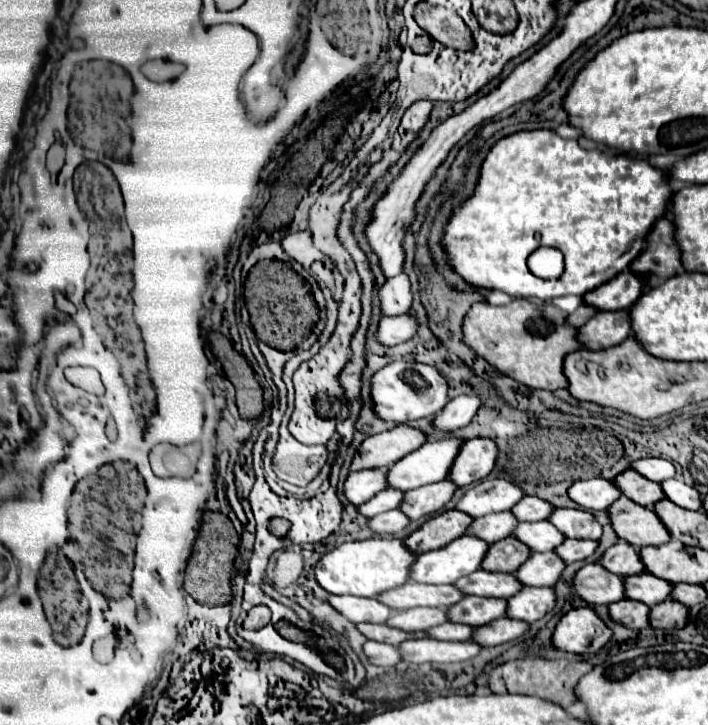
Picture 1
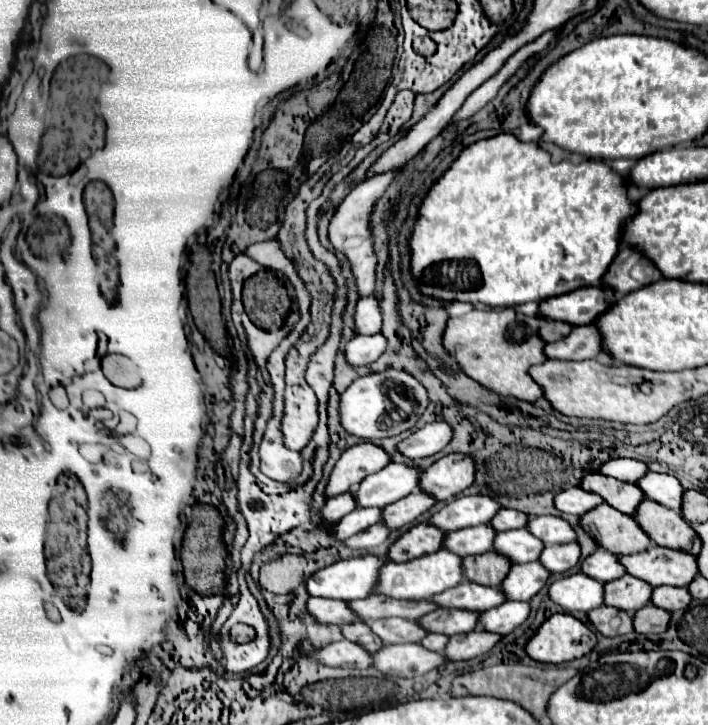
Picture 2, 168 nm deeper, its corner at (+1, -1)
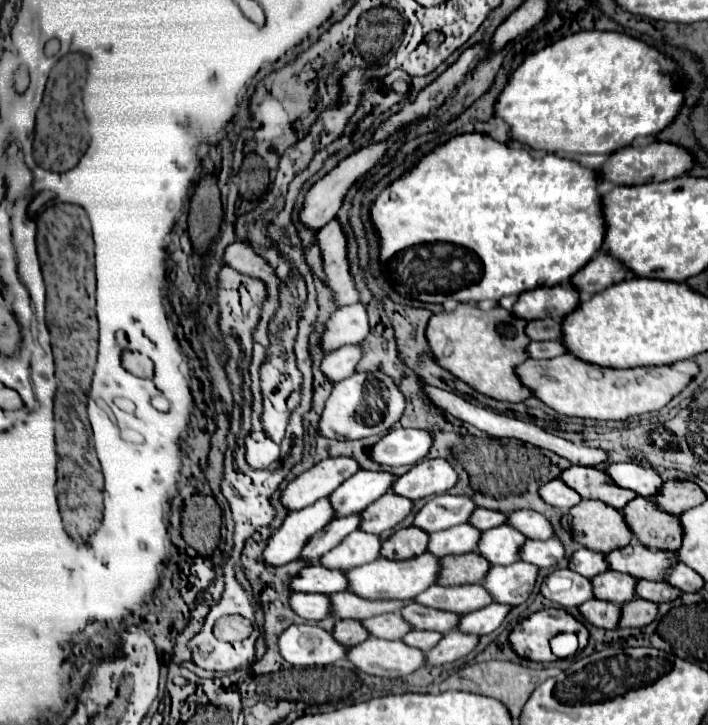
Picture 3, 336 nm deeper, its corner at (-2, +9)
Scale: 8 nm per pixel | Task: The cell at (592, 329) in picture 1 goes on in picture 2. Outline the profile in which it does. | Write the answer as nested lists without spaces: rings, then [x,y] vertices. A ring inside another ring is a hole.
[[[593,324],[577,326],[571,334],[555,344],[545,346],[549,360],[589,360],[601,356],[601,336]]]

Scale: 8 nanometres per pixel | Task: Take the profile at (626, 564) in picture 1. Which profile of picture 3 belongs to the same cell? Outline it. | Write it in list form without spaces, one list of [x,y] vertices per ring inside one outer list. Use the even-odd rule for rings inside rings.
[[[580,546],[574,552],[572,560],[570,560],[570,568],[574,572],[580,572],[582,576],[586,576],[586,578],[592,580],[600,572],[606,572],[608,570],[608,560],[606,560],[606,554],[604,552],[596,552],[596,550],[590,550],[590,548]]]

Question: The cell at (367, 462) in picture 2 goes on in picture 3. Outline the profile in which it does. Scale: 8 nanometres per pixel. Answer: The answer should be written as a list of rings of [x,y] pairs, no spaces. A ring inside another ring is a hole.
[[[326,458],[318,462],[312,470],[300,474],[282,492],[282,502],[290,510],[298,510],[314,504],[320,498],[330,496],[344,480],[348,480],[360,464],[354,458]]]

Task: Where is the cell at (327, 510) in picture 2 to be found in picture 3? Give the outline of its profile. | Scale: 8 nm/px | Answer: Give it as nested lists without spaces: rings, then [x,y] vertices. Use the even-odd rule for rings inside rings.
[[[322,498],[308,508],[290,512],[280,530],[270,536],[264,550],[264,560],[272,566],[284,566],[298,558],[308,538],[324,528],[334,516],[336,512],[330,498]]]

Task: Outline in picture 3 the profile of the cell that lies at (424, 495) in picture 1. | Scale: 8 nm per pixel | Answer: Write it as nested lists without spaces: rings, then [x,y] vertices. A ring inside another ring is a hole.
[[[388,492],[362,512],[360,530],[368,530],[376,534],[392,530],[396,524],[400,524],[410,514],[412,504],[414,504],[412,500],[400,494]]]

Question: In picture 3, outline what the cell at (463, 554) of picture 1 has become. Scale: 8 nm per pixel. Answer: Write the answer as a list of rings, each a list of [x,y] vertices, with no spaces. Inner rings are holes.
[[[424,552],[422,556],[414,556],[408,560],[388,560],[388,558],[378,558],[374,562],[368,562],[360,568],[352,568],[346,572],[348,582],[350,582],[350,590],[356,592],[362,598],[370,598],[370,600],[384,600],[384,598],[414,598],[420,592],[424,592],[426,588],[430,588],[432,584],[438,582],[440,578],[440,558],[434,556],[432,552]]]

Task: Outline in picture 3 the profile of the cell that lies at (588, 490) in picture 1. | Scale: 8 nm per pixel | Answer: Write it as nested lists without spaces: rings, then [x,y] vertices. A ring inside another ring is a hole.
[[[556,478],[556,480],[548,482],[548,484],[544,484],[544,486],[540,488],[540,496],[542,496],[550,506],[560,508],[562,512],[570,510],[572,506],[576,506],[576,504],[582,500],[582,496],[580,496],[576,490],[572,490],[570,486],[566,486],[560,478]]]

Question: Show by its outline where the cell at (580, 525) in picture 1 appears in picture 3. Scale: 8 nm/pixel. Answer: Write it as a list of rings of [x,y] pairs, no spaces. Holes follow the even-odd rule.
[[[516,510],[510,514],[508,522],[514,528],[520,528],[520,532],[524,532],[532,540],[548,540],[554,536],[552,522],[544,514],[534,510]]]

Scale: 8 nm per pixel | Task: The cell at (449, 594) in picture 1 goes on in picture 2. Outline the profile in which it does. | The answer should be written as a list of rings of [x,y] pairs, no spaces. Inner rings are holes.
[[[371,594],[367,598],[361,600],[353,600],[349,602],[349,608],[357,614],[357,618],[361,622],[369,622],[369,620],[379,620],[379,618],[391,618],[391,616],[399,616],[399,618],[409,618],[409,620],[417,620],[421,616],[425,616],[427,612],[435,610],[437,606],[433,606],[431,602],[419,600],[419,602],[405,602],[405,600],[393,600],[393,598],[385,598],[385,596],[377,596]]]

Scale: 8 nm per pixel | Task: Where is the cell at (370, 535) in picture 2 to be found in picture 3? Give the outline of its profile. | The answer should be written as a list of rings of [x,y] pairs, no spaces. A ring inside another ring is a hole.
[[[356,530],[348,534],[336,548],[326,552],[320,558],[320,564],[326,568],[356,568],[368,564],[380,556],[380,538],[370,532]]]

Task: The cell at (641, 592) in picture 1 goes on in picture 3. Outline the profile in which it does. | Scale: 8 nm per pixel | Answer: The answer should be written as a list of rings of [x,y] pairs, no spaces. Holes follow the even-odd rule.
[[[614,570],[602,572],[600,576],[596,576],[592,580],[594,596],[600,600],[614,602],[618,606],[636,598],[636,584],[638,584],[638,580],[634,576],[614,572]]]

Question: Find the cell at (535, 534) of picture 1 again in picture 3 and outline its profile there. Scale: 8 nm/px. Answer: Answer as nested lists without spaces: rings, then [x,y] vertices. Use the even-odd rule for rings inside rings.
[[[502,524],[484,532],[478,544],[478,552],[490,564],[506,566],[520,560],[520,550],[524,542],[526,542],[526,536],[520,530],[510,528],[508,524]]]

